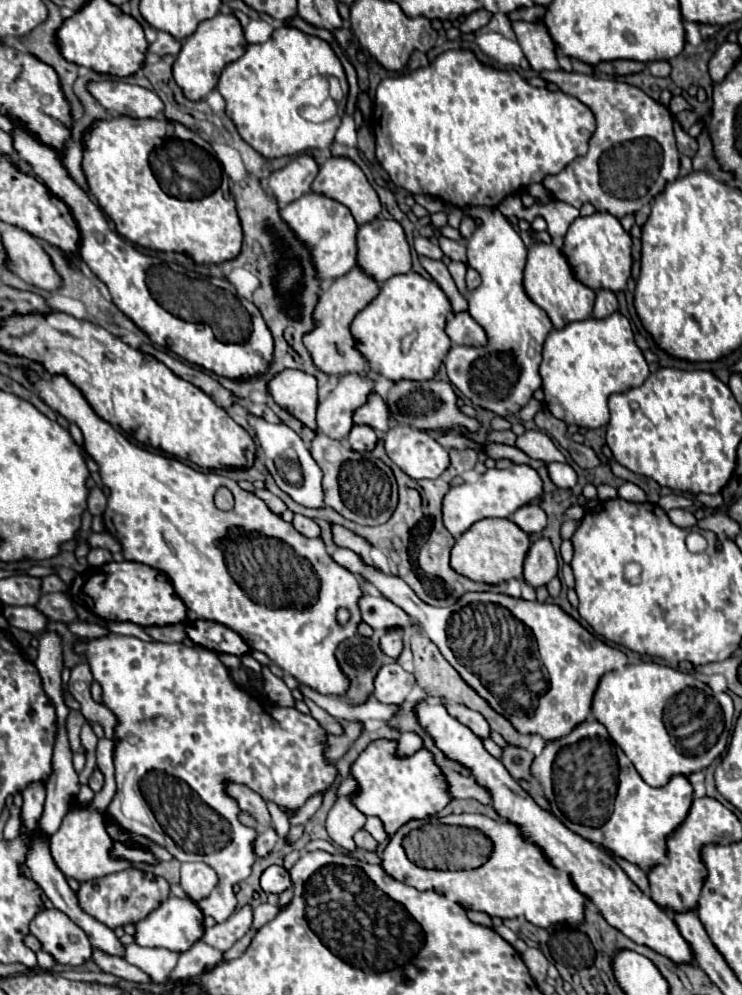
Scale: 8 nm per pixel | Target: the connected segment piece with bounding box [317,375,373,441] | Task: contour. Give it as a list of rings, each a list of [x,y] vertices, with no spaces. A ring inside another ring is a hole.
[[[343,375],[337,387],[327,395],[327,399],[317,407],[317,425],[319,431],[331,439],[345,439],[353,427],[353,411],[367,401],[367,395],[373,391],[373,381],[365,381],[361,375]]]

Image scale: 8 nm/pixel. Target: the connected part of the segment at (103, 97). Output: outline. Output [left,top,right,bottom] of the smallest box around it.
[87,79,163,119]

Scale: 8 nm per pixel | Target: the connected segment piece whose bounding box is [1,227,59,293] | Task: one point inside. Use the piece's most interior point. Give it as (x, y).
(25, 256)

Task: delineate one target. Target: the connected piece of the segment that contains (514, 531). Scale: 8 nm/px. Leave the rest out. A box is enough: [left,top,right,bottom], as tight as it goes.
[451,519,529,585]

